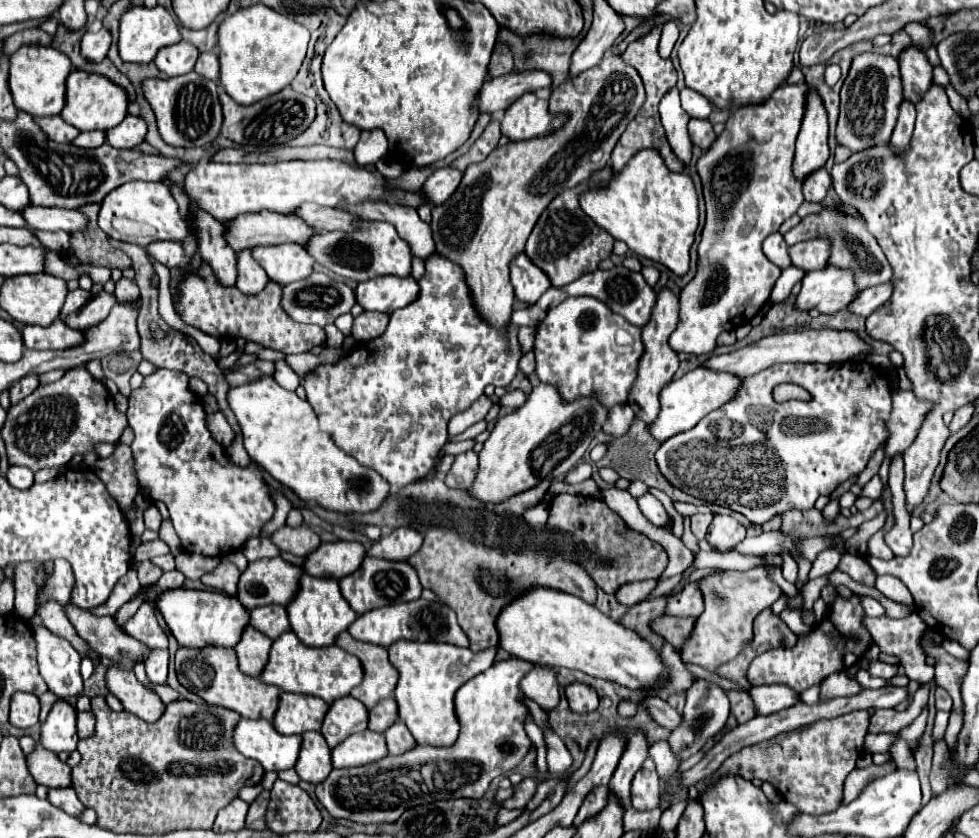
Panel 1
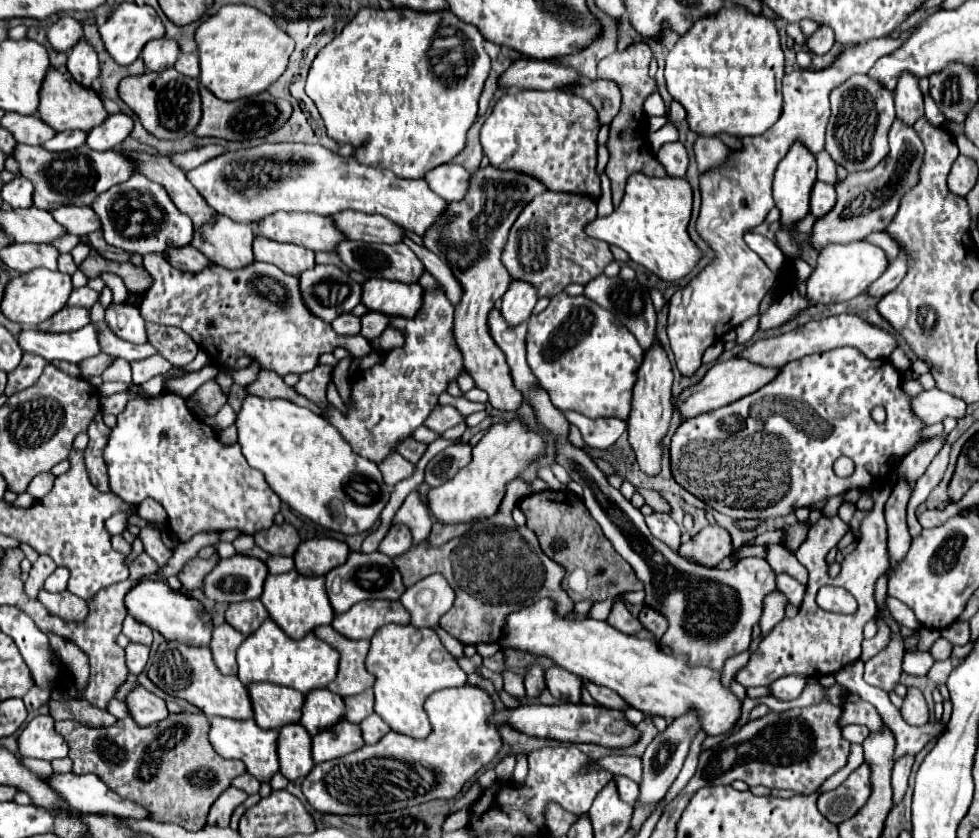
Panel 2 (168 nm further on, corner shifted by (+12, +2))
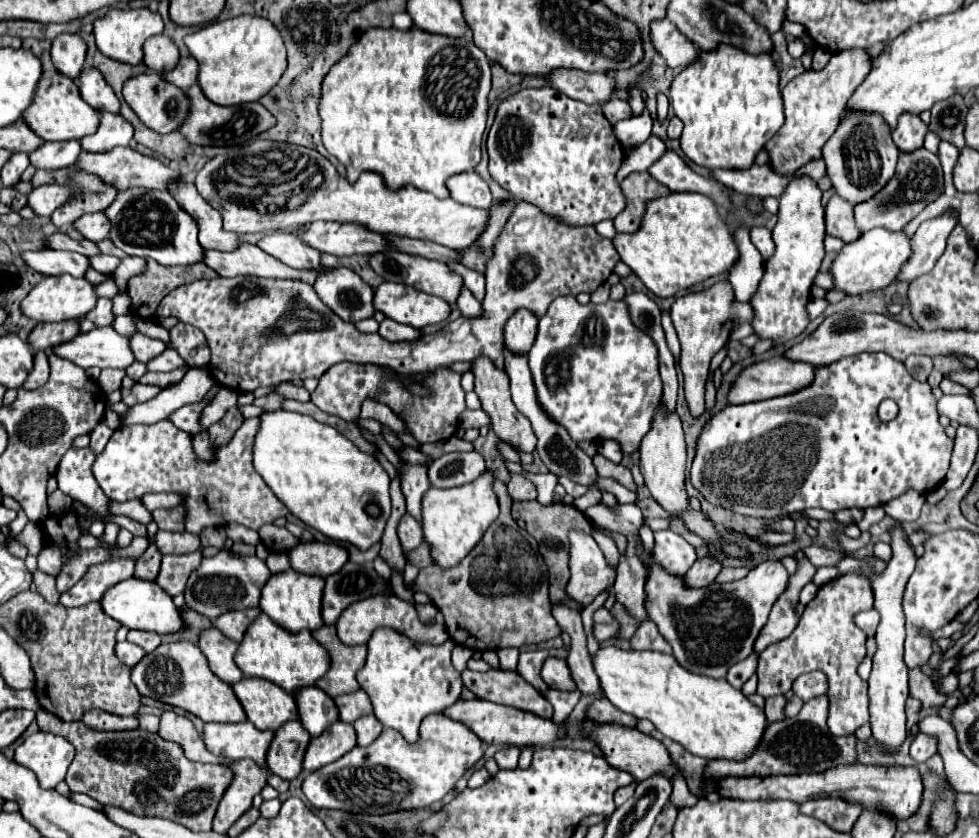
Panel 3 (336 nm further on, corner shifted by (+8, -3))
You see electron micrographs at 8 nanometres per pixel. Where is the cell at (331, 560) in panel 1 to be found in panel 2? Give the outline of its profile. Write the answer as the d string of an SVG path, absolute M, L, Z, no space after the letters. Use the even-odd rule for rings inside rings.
M311 538L303 540L295 550L295 570L303 576L325 576L335 566L347 560L349 548L335 538Z

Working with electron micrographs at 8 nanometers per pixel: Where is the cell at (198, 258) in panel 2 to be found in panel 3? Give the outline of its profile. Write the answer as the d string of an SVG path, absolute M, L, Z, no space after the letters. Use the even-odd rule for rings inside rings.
M241 243L239 249L231 253L223 251L205 251L203 263L211 267L219 277L237 277L237 275L255 275L255 277L277 277L277 279L301 279L315 283L319 271L295 271L285 267L281 261L259 251L257 245Z

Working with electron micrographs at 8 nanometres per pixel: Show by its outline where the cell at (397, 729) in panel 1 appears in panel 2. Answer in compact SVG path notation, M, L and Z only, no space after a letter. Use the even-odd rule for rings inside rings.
M377 714L367 716L359 726L361 726L361 732L363 732L365 744L375 744L379 738L383 738L383 734L387 734L391 730Z

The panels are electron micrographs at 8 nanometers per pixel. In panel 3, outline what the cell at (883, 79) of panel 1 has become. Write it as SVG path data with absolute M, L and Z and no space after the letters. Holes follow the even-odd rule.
M843 109L837 131L823 147L827 175L837 193L851 205L873 197L895 173L899 149L891 139L891 127L879 115L859 115L859 111Z

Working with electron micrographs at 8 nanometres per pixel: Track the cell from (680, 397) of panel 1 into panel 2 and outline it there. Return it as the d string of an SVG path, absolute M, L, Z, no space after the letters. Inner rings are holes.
M731 358L727 362L719 362L715 364L707 374L705 378L685 390L679 398L677 398L677 406L683 414L683 418L691 418L691 416L697 416L701 412L709 412L709 410L715 410L715 408L721 408L721 406L727 406L729 402L735 402L747 394L753 394L755 390L763 388L765 384L769 384L777 374L781 372L781 368L767 368L767 366L759 366L759 364L753 364L749 362L747 358Z

